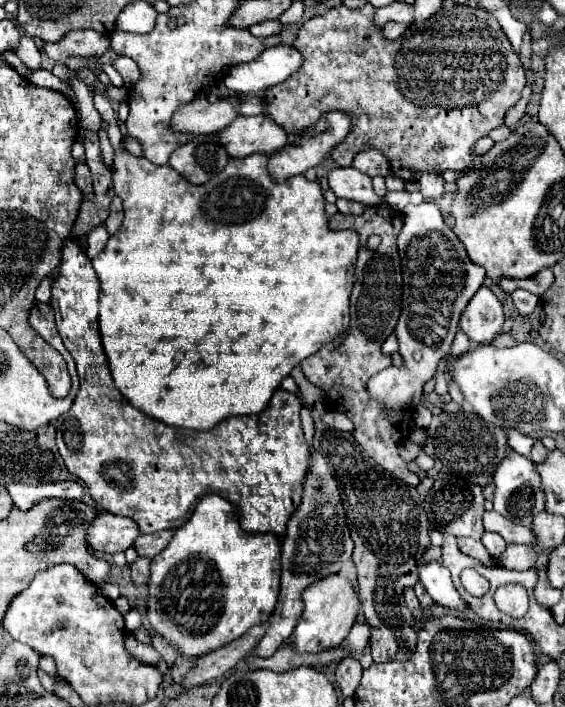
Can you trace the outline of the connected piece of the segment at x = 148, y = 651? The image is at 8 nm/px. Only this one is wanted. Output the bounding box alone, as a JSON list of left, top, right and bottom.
[126,634,162,664]

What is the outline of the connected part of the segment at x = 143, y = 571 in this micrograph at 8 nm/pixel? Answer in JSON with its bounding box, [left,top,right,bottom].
[132,558,150,586]

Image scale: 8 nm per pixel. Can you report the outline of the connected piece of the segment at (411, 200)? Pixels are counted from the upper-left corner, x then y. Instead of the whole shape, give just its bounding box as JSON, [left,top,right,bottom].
[384,190,424,212]

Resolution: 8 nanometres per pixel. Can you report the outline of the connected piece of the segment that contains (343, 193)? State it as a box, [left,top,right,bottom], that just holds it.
[328,168,382,206]

